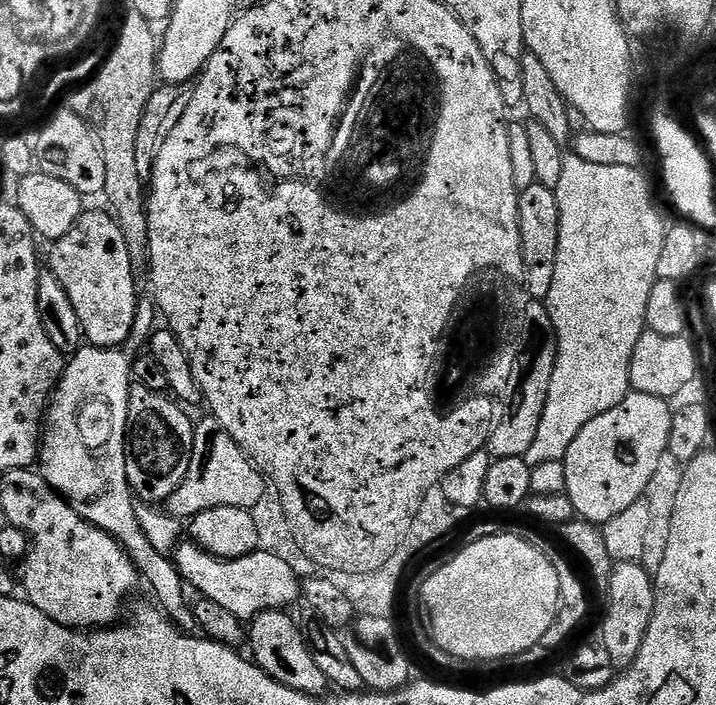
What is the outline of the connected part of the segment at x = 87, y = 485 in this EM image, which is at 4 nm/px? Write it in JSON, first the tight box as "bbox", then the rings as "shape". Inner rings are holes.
{"bbox":[38,344,196,630],"shape":[[[88,344],[71,355],[46,413],[38,471],[81,518],[113,536],[127,550],[141,581],[148,583],[149,590],[156,595],[155,603],[165,617],[181,630],[192,630],[196,628],[196,616],[173,557],[158,554],[146,534],[142,534],[142,526],[138,526],[137,501],[128,484],[124,449],[128,439],[132,362],[123,352],[120,348]]]}

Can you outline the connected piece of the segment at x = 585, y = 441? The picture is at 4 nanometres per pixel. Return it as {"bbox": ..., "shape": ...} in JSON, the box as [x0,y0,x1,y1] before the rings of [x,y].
{"bbox":[563,391,674,526],"shape":[[[629,391],[627,398],[618,402],[614,410],[606,410],[606,414],[598,414],[594,422],[586,422],[586,426],[582,426],[578,438],[570,442],[570,450],[563,459],[566,466],[564,492],[570,498],[579,519],[602,526],[610,522],[610,518],[618,518],[618,514],[622,514],[622,510],[627,510],[629,506],[634,506],[634,502],[645,499],[657,463],[662,454],[668,451],[673,413],[674,408],[669,401],[654,398],[654,394]]]}

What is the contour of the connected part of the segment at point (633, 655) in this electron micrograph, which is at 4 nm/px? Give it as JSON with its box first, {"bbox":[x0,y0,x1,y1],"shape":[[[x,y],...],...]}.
{"bbox":[599,562,656,670],"shape":[[[640,562],[613,563],[606,595],[608,605],[604,608],[604,625],[600,628],[599,639],[606,646],[617,670],[626,670],[638,658],[638,650],[642,650],[646,630],[650,630],[650,618],[654,614],[656,601],[654,576]]]}

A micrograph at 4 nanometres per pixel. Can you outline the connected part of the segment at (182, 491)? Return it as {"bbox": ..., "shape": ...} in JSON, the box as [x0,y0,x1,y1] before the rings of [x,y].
{"bbox":[167,414,266,518],"shape":[[[210,414],[205,415],[205,420],[201,424],[199,421],[195,429],[190,470],[182,486],[178,486],[167,500],[167,511],[174,516],[191,518],[202,514],[202,510],[214,510],[214,506],[238,506],[250,510],[266,490],[264,473]]]}

